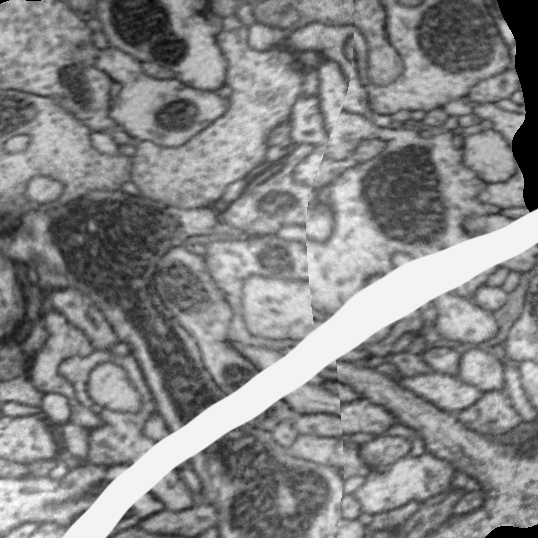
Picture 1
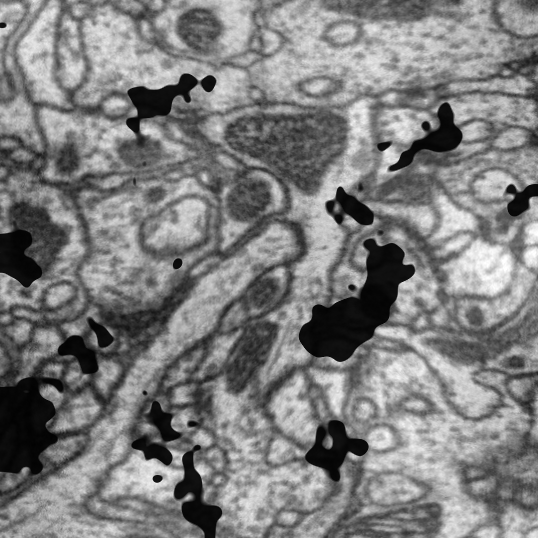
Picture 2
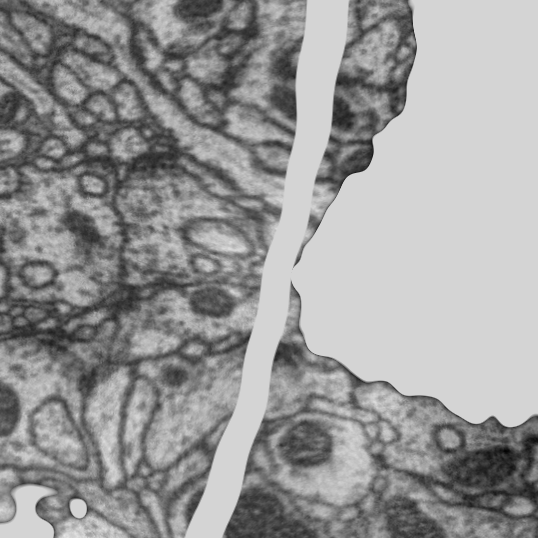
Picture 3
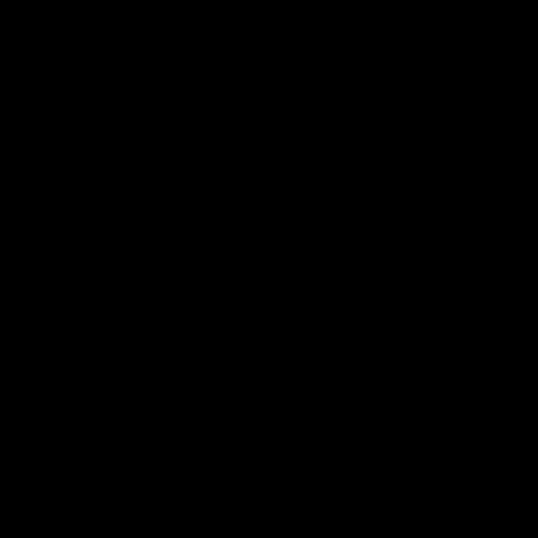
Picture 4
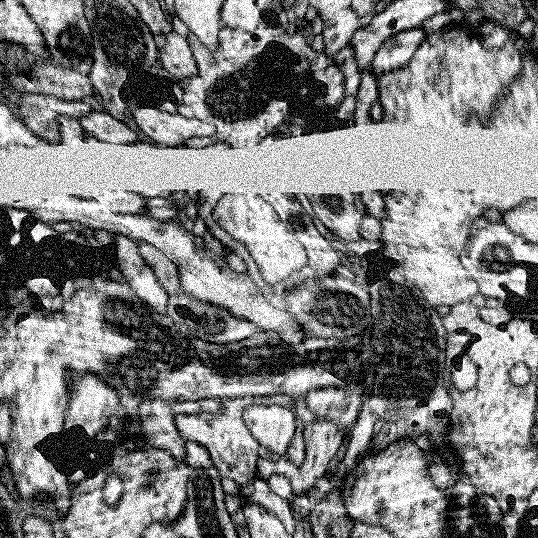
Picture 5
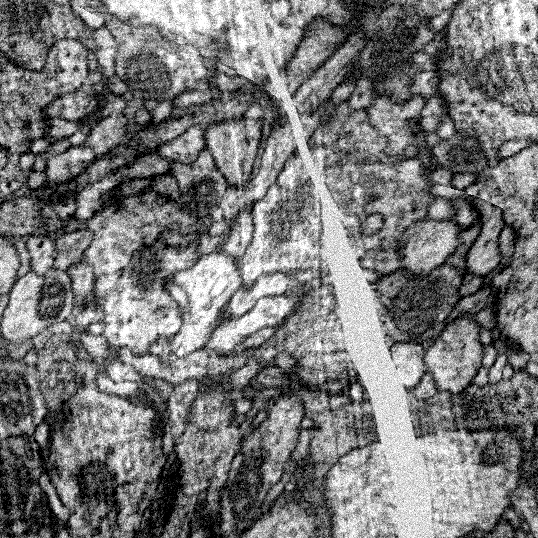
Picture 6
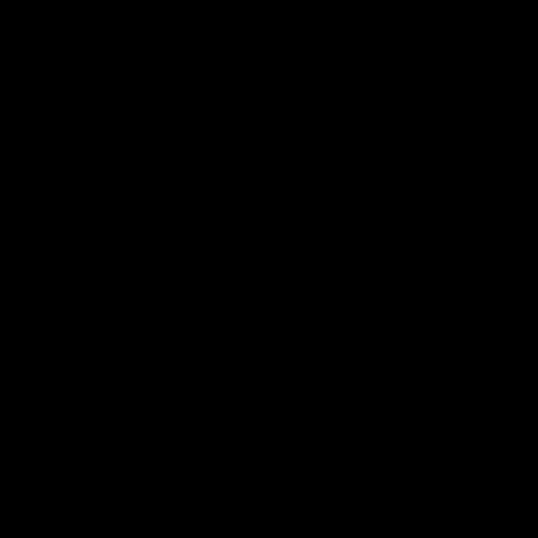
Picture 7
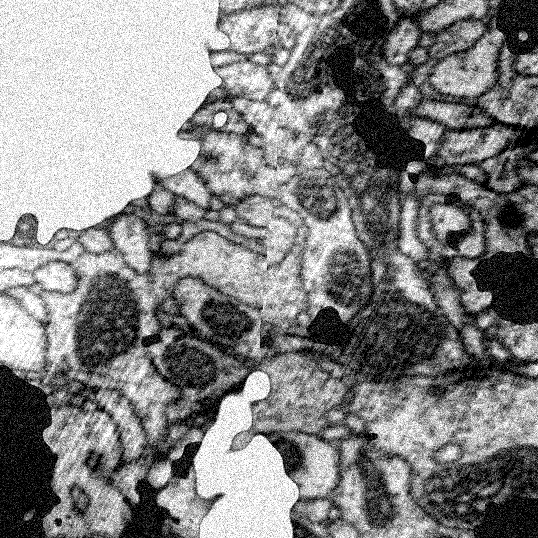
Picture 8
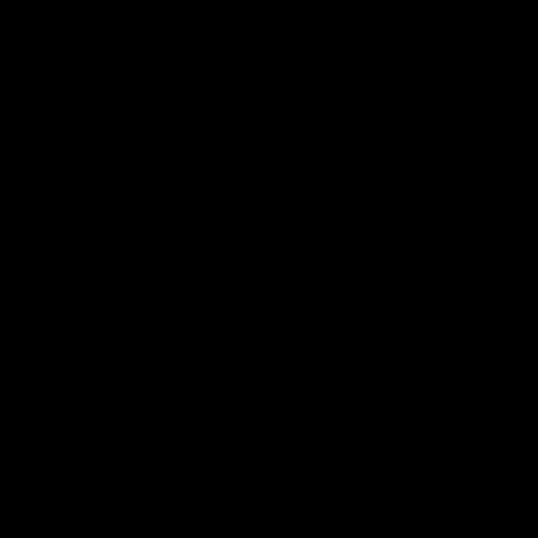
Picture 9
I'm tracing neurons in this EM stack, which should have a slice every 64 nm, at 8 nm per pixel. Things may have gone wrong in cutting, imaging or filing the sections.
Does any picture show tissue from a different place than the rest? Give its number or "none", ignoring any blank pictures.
6

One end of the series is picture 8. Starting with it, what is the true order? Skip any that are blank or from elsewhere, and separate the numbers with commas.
8, 1, 5, 2, 3

